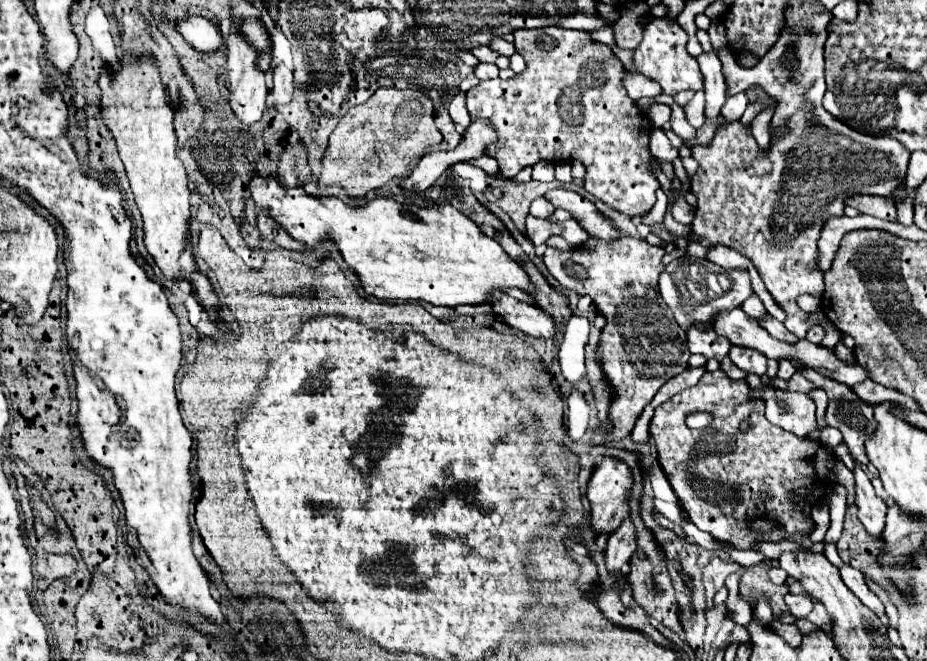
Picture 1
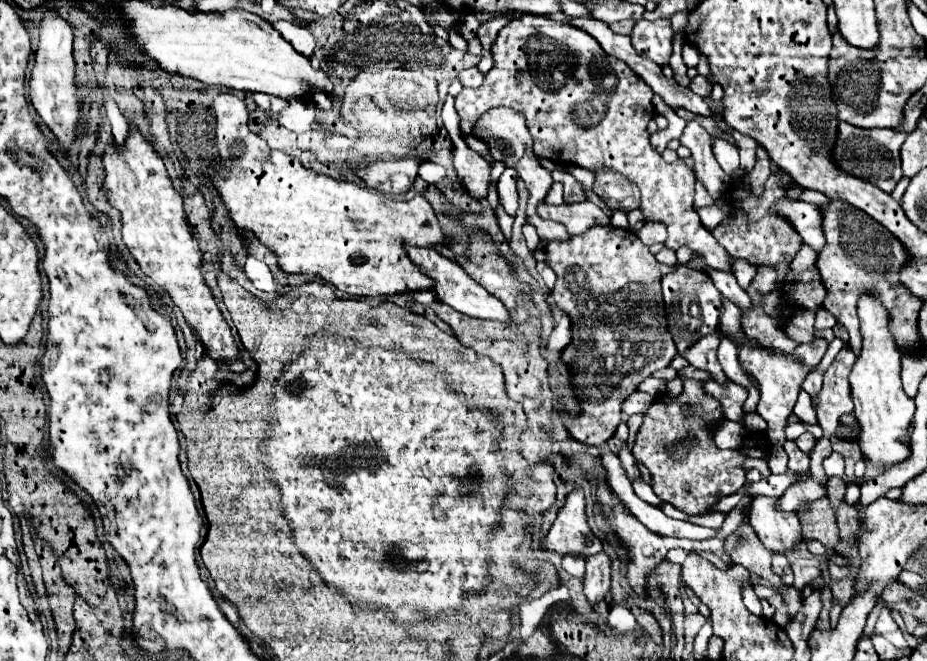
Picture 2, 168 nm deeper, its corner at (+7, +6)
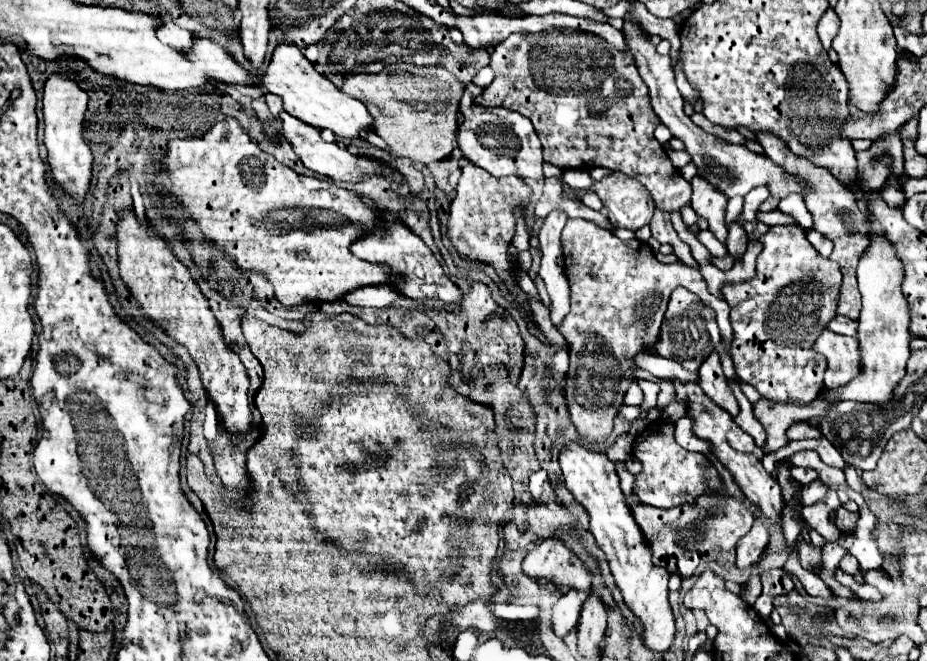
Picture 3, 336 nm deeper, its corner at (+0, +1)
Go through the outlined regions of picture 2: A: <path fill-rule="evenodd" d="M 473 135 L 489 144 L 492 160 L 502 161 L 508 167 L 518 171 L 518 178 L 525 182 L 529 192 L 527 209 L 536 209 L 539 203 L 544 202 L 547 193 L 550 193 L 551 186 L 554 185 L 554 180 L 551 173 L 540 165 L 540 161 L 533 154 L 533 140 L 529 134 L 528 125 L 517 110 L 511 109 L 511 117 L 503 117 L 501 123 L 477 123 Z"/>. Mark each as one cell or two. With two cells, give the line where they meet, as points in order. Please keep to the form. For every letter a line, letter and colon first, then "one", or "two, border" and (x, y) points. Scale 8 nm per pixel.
A: one

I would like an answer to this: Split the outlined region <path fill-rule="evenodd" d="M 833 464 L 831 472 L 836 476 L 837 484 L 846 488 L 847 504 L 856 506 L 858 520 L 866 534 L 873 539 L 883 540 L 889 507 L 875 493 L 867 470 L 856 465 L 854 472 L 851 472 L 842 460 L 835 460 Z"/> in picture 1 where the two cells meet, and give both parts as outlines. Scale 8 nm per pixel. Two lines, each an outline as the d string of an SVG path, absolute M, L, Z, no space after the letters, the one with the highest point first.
M835 460L833 464L834 467L831 469L831 472L833 472L834 476L836 476L837 484L840 484L846 488L846 492L848 493L847 504L853 504L855 488L855 477L853 472L844 466L842 460Z
M856 465L853 475L855 477L853 504L857 508L858 520L868 536L883 540L889 507L875 493L869 474L864 467Z

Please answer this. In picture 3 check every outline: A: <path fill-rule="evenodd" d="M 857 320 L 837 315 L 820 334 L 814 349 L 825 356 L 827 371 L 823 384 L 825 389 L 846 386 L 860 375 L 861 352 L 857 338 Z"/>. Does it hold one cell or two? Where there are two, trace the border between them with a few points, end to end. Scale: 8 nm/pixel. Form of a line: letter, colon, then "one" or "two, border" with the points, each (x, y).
A: two, border (826, 329), (830, 329), (835, 333), (856, 337)

